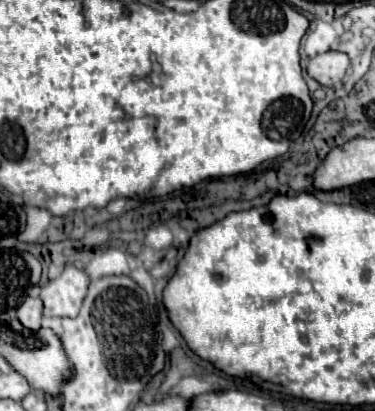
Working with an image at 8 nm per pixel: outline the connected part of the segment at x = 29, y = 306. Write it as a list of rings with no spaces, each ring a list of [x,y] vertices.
[[[28,297],[18,307],[18,319],[26,329],[38,331],[40,329],[40,319],[42,319],[42,301],[36,299],[36,297]]]

